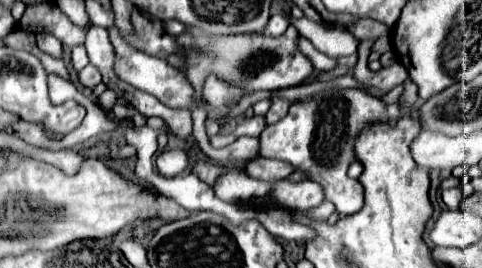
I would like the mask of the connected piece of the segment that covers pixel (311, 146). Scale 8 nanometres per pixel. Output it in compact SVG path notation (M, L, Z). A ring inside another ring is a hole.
M332 89L316 93L306 101L290 105L284 119L268 125L260 133L260 153L262 157L282 159L292 163L296 169L304 171L312 181L324 187L328 201L336 205L340 215L354 215L364 205L364 189L356 179L346 175L348 165L354 161L352 145L358 131L374 121L386 119L386 105L360 89Z

